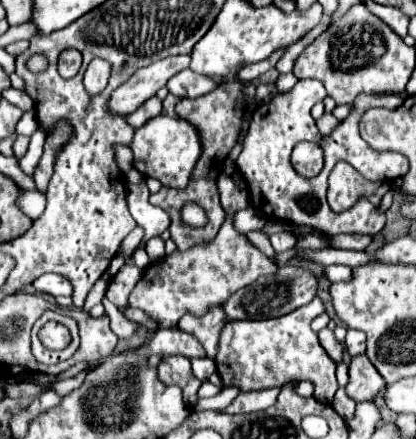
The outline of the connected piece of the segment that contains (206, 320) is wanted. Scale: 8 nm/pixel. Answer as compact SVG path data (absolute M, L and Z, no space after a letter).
M211 306L205 314L195 316L191 312L187 312L181 320L179 320L179 328L185 332L195 334L205 350L209 358L215 358L215 350L217 350L217 338L219 338L219 330L223 330L225 322L223 322L223 308L221 306Z

